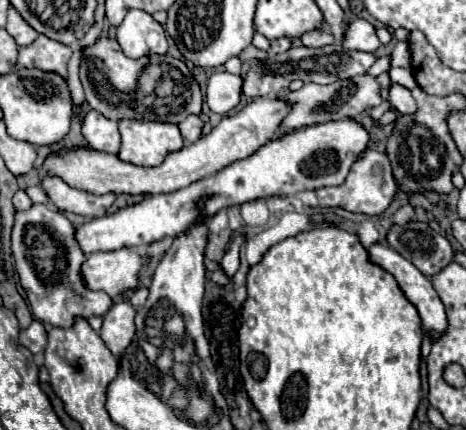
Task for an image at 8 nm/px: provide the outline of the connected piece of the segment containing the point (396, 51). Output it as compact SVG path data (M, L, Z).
M397 42L397 46L393 48L393 56L397 60L391 62L391 66L401 66L401 68L409 68L411 60L409 60L409 44L407 42Z

